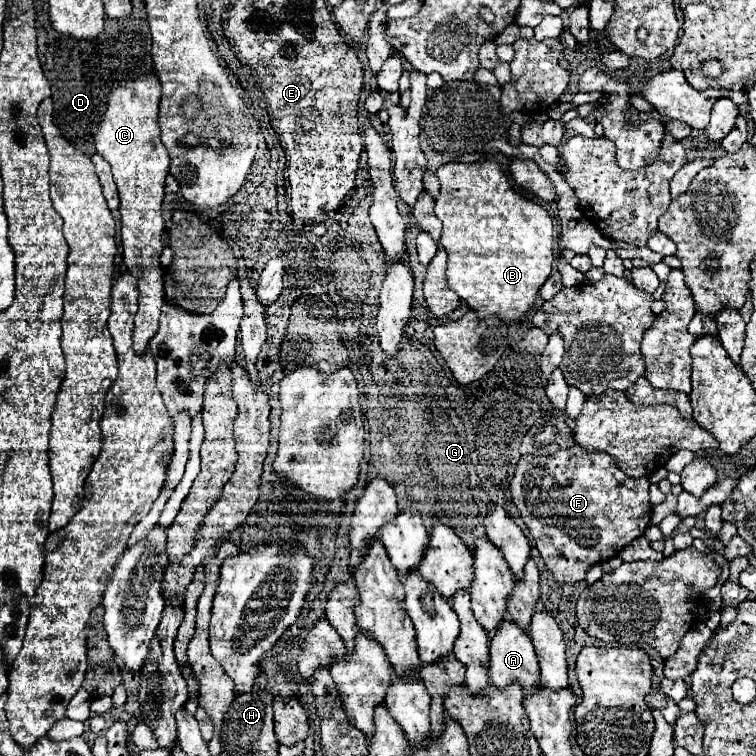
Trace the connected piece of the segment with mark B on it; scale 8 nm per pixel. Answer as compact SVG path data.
M483 160L477 164L449 162L437 168L441 194L435 202L435 214L443 222L441 246L449 254L447 282L449 288L477 312L477 316L499 316L501 320L517 320L527 314L537 298L539 288L553 272L553 220L549 212L515 192L501 164Z

